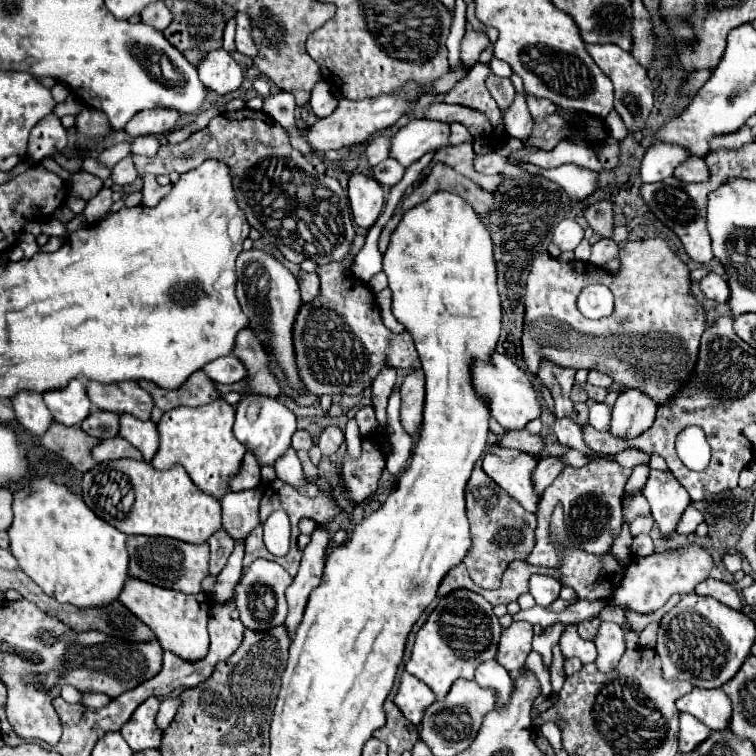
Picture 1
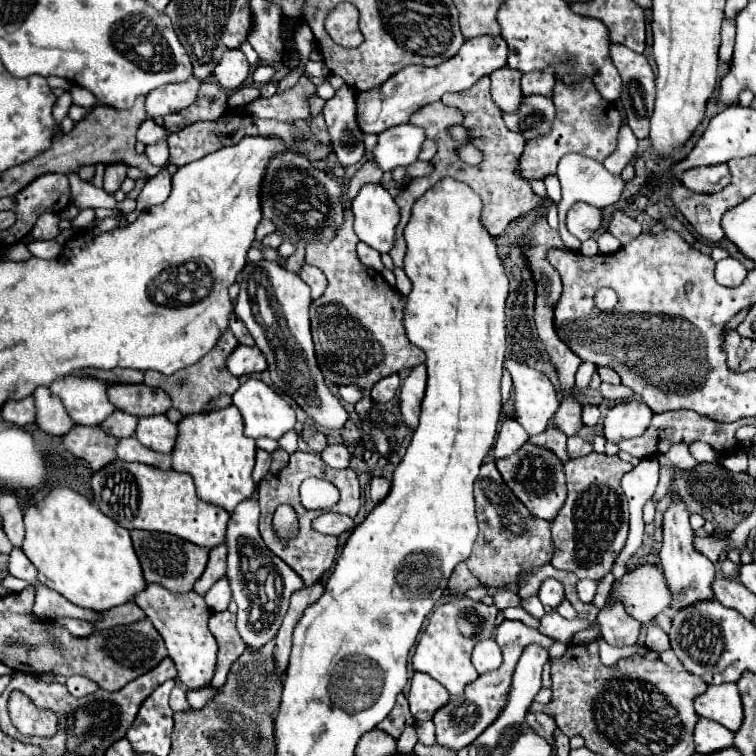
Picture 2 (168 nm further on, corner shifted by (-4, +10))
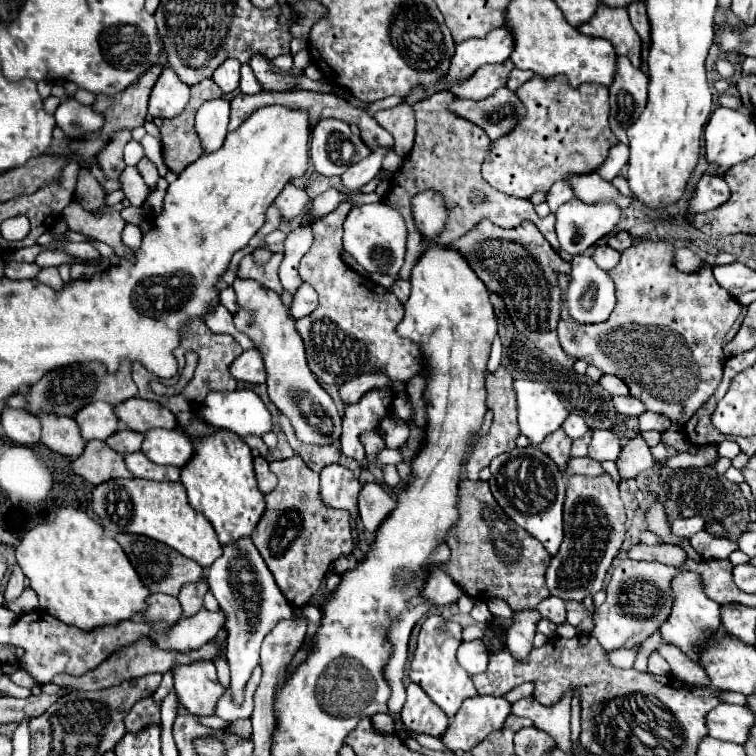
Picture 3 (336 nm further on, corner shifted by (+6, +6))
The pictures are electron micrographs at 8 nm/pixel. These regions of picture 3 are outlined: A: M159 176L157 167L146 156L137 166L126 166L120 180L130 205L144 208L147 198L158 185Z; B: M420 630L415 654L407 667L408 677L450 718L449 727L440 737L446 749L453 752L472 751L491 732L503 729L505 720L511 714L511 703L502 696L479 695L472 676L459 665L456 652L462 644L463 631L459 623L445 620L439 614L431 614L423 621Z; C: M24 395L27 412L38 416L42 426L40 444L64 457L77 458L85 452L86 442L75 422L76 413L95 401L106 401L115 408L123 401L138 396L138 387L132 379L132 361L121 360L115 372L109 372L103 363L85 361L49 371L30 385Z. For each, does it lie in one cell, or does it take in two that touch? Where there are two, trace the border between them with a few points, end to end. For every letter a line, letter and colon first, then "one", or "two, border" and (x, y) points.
A: two, border (136, 166), (140, 177), (152, 190)
B: two, border (478, 695), (467, 698), (451, 718)
C: two, border (38, 416), (41, 412), (44, 412), (73, 417)

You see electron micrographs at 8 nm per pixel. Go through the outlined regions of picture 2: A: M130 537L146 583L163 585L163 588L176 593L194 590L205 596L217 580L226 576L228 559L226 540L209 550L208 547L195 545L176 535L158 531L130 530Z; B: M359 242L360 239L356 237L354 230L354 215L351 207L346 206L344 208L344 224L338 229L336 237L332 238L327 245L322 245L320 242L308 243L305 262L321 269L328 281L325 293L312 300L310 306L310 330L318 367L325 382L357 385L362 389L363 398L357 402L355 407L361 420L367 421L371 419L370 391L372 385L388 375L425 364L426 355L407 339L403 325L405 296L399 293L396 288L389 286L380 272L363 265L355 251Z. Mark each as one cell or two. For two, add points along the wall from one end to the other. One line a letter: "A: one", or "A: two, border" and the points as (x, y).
A: two, border (210, 550), (204, 571), (194, 582), (193, 589)
B: one

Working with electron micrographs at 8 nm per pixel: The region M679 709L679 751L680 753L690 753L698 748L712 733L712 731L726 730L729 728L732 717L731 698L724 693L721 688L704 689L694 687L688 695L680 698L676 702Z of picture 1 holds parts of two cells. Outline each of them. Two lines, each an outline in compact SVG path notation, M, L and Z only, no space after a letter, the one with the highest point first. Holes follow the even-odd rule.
M694 687L691 693L676 702L676 706L679 712L693 715L712 731L729 728L732 717L731 698L721 688Z
M680 712L679 714L679 751L680 753L690 753L698 748L712 733L706 725L699 722L699 719Z

